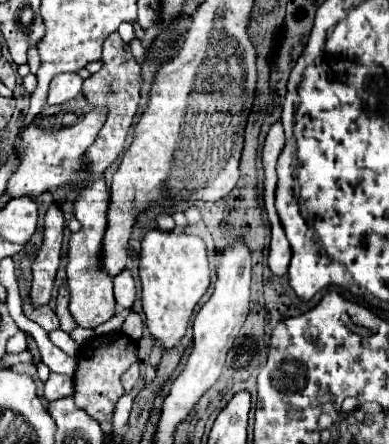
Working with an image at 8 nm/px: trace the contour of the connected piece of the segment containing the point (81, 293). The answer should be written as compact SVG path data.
M96 177L86 183L77 202L74 202L74 215L82 223L82 231L74 233L68 243L68 289L70 289L70 313L80 327L96 329L114 315L114 295L112 277L102 267L102 239L108 227L108 207L110 191L106 189L104 177Z

